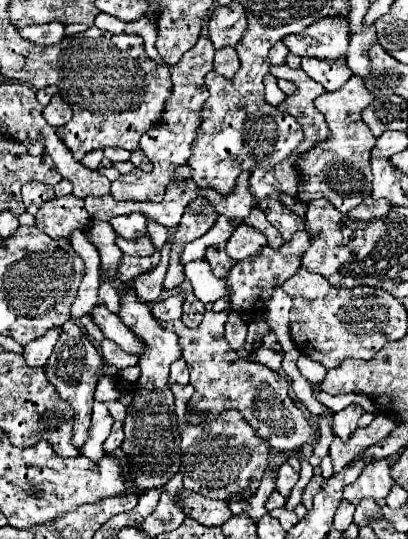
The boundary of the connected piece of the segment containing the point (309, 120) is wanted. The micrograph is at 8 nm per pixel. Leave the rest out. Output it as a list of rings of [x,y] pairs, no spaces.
[[[287,64],[271,65],[270,73],[277,79],[291,80],[297,86],[297,90],[291,96],[287,96],[279,108],[285,114],[291,114],[293,118],[297,118],[299,124],[303,126],[305,140],[301,142],[301,148],[307,148],[307,152],[309,152],[317,144],[329,140],[329,134],[331,134],[329,124],[327,124],[325,116],[313,104],[315,98],[325,92],[321,88],[321,84],[317,84],[313,78],[309,78],[301,68],[291,70]]]

